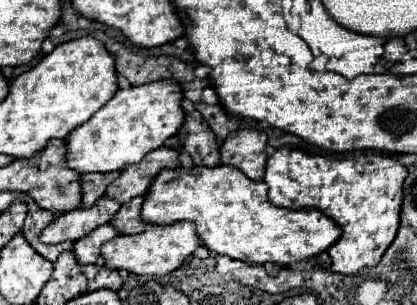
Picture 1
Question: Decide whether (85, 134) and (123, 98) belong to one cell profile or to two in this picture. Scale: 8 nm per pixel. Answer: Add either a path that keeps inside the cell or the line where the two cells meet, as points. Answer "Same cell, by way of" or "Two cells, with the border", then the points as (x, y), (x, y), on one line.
Same cell, by way of (102, 114)

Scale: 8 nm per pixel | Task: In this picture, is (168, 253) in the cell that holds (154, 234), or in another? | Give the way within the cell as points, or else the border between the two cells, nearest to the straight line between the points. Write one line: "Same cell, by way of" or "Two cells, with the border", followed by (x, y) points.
Same cell, by way of (158, 251)

